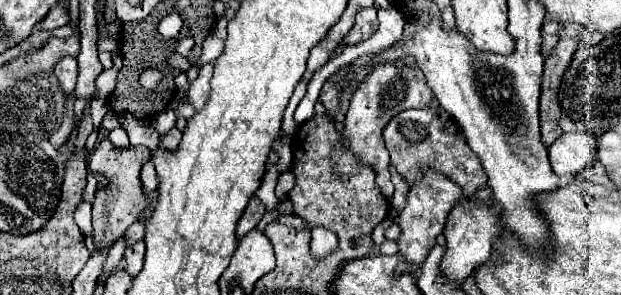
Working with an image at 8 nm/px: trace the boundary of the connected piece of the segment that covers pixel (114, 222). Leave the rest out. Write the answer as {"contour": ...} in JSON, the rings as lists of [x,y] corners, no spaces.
{"contour":[[[102,140],[90,160],[88,168],[92,172],[100,172],[110,180],[108,190],[98,190],[96,198],[92,202],[92,238],[94,238],[94,250],[104,250],[104,246],[112,246],[124,230],[134,224],[146,206],[146,196],[142,192],[142,182],[140,182],[140,170],[142,166],[150,160],[150,156],[144,156],[142,146],[128,146],[128,148],[116,148],[110,140]]]}

